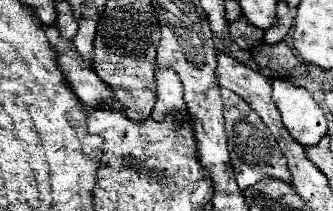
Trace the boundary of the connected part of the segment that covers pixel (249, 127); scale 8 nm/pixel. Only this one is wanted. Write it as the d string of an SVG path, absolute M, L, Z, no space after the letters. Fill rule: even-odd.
M221 88L221 96L225 102L225 132L227 132L227 144L229 144L229 154L231 154L231 164L233 164L237 184L243 190L247 186L261 182L263 178L275 178L291 184L287 158L279 150L277 140L271 134L267 134L267 126L261 122L259 114L245 100L241 100L235 92L227 88Z

